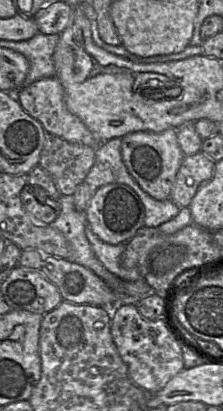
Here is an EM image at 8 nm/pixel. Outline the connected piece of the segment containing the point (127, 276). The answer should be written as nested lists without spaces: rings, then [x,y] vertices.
[[[88,221],[85,233],[95,256],[108,271],[127,282],[144,280],[137,270],[126,269],[121,265],[121,256],[125,249],[125,244],[113,245],[103,242],[93,233]]]

